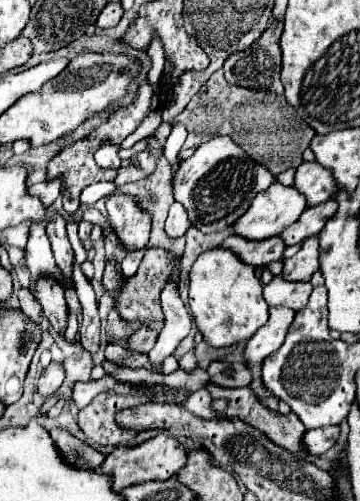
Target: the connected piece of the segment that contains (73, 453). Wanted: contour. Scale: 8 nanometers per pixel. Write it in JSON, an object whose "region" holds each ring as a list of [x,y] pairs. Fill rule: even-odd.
{"region":[[[53,428],[51,438],[59,446],[59,452],[63,454],[63,458],[67,458],[67,462],[71,462],[75,466],[95,466],[95,468],[99,468],[101,462],[105,460],[105,456],[101,452],[97,452],[87,442],[77,440],[75,436],[71,436],[63,428]]]}

